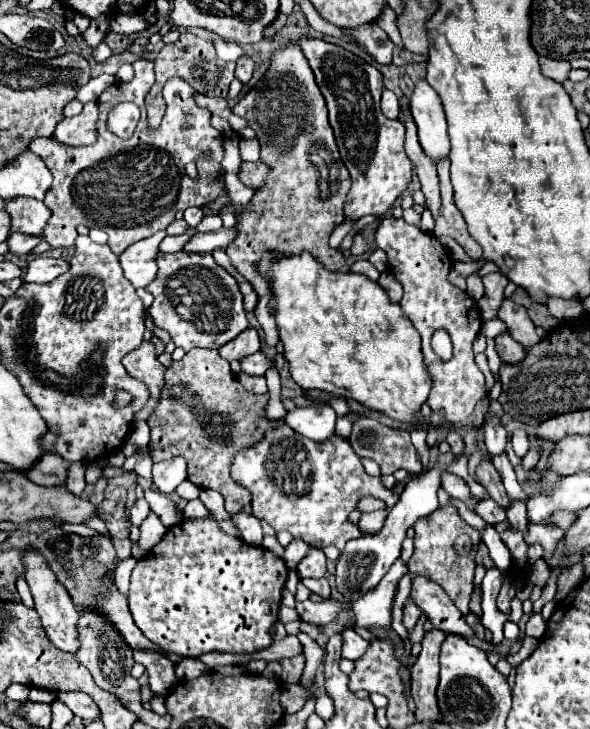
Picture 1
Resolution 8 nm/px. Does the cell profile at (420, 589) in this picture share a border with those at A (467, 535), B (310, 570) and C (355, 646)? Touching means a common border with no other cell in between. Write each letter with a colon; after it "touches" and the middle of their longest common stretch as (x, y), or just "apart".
A: touches (443, 590)
B: apart
C: apart

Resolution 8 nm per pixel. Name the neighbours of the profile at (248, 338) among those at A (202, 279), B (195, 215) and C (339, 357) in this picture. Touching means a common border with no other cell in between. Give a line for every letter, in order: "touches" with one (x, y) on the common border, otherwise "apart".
A: touches (233, 338)
B: apart
C: apart

